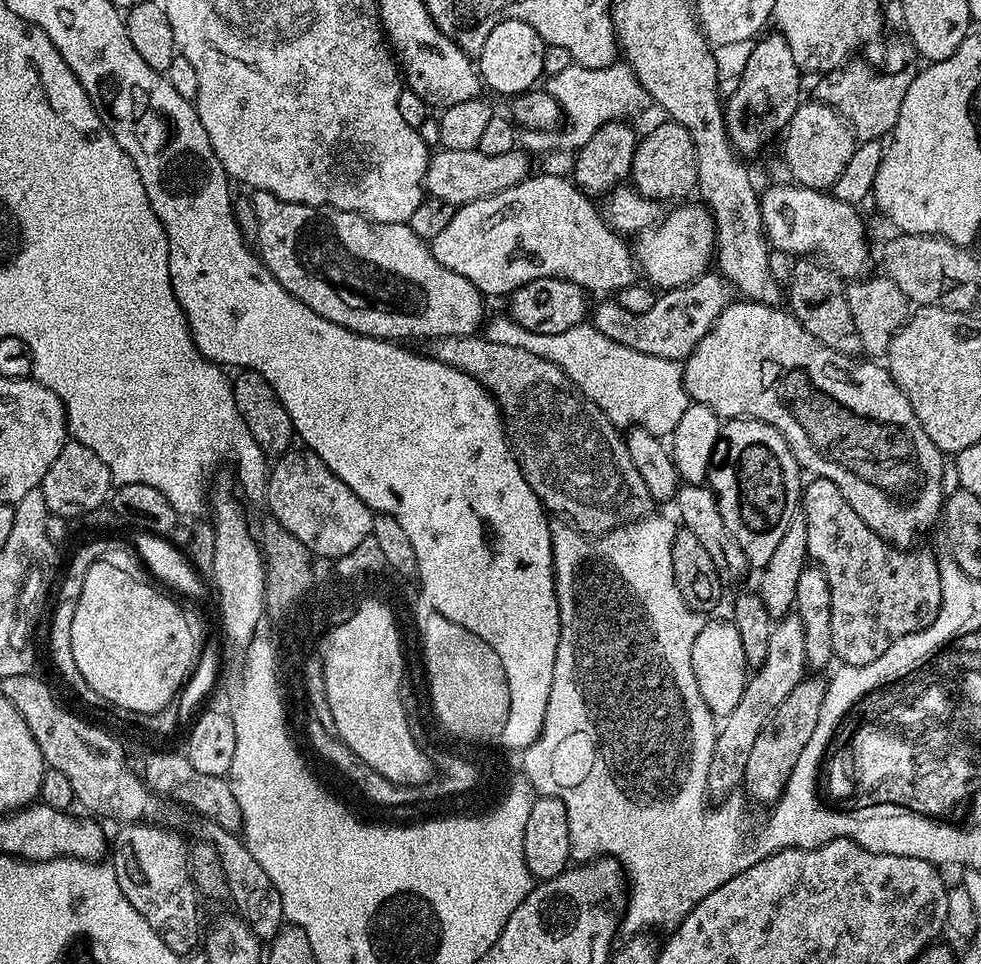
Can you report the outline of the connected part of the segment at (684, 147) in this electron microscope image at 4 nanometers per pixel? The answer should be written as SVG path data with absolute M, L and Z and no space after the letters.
M663 122L653 132L639 137L634 150L634 162L630 177L631 187L648 200L680 202L697 191L696 159L694 158L694 142L690 134L680 124Z

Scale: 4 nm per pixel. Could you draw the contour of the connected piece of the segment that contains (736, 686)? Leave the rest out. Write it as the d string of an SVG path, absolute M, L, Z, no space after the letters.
M709 619L698 638L694 638L692 651L694 678L698 682L698 690L716 718L726 717L734 710L734 706L738 705L739 699L742 698L745 683L750 676L742 650L742 638L736 625L727 619L724 620Z

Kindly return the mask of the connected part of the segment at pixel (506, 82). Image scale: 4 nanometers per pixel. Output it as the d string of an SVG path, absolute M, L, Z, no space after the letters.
M517 20L495 21L478 54L478 71L483 87L505 98L533 91L544 76L542 54L545 47L544 39L538 30L534 30L534 26L526 26L526 22Z

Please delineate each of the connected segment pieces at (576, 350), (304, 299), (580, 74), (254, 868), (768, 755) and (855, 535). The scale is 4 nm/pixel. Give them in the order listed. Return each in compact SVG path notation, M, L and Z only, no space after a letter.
M501 314L501 316L494 317L492 321L490 320L482 328L482 335L487 340L502 342L502 346L521 346L523 344L523 347L530 350L530 354L538 354L554 362L554 366L558 366L572 379L580 393L587 400L593 400L596 407L601 408L606 414L606 418L610 418L610 422L621 430L627 429L633 422L638 422L639 427L645 428L650 434L661 438L671 437L678 418L682 418L682 414L689 406L688 392L684 389L684 369L677 361L654 358L654 354L638 354L638 350L630 350L630 346L622 346L606 338L606 334L597 332L591 323L582 323L562 334L534 334L525 332L524 328L518 326L518 322L514 322L507 314Z
M253 191L251 198L254 214L258 218L256 244L260 259L268 267L270 274L274 274L274 278L278 278L282 287L290 294L294 294L294 298L298 298L298 302L310 306L310 310L314 310L314 314L318 314L351 332L393 342L407 341L407 336L424 336L423 338L474 336L481 331L482 321L485 319L485 297L476 289L474 282L466 282L466 278L462 278L462 274L454 274L454 270L446 270L446 266L442 266L442 262L438 262L438 258L434 258L429 241L418 238L418 234L414 234L414 230L410 230L407 223L383 224L377 220L367 220L366 217L359 216L356 212L343 212L337 208L315 208L309 204L286 202L269 192Z
M626 62L596 68L582 67L581 64L572 63L561 73L547 77L544 90L559 102L560 109L569 124L565 123L558 131L551 132L533 132L530 128L519 129L516 135L516 145L521 151L529 154L535 154L535 152L575 154L588 143L596 129L600 129L607 121L625 117L626 113L637 104L644 102L646 104L648 100L647 92L637 82L636 75Z
M192 812L190 818L192 821L188 824L187 835L196 842L207 842L218 850L222 858L222 870L226 873L226 886L228 887L227 899L232 899L232 904L236 907L235 915L246 922L246 926L252 931L261 942L271 941L274 934L278 934L280 925L285 923L284 911L282 910L282 898L270 882L270 874L258 866L258 858L250 854L247 844L236 832L226 830L218 826L210 818L206 818L200 812Z
M803 678L762 726L754 746L751 747L742 785L749 801L757 800L758 803L768 806L780 799L798 762L798 754L802 754L806 742L810 742L810 734L814 734L814 726L818 726L818 714L822 710L825 687L823 679L820 681Z
M821 476L809 479L809 481L809 484L807 481L802 488L802 513L806 520L806 546L808 547L807 559L815 567L820 568L822 574L826 574L826 582L832 591L832 654L837 661L840 660L841 665L866 666L870 662L874 662L874 658L882 658L882 654L886 654L886 650L890 650L890 646L894 646L894 642L898 642L898 638L911 632L917 632L919 628L924 628L938 614L942 602L940 562L935 555L932 557L928 552L905 550L883 540L878 533L870 530L870 526L866 526L866 522L862 522L862 518L858 518L858 514L854 514L854 506L850 506L850 502L846 502L846 498L842 498L842 490L838 490L838 486L834 486L834 482Z

